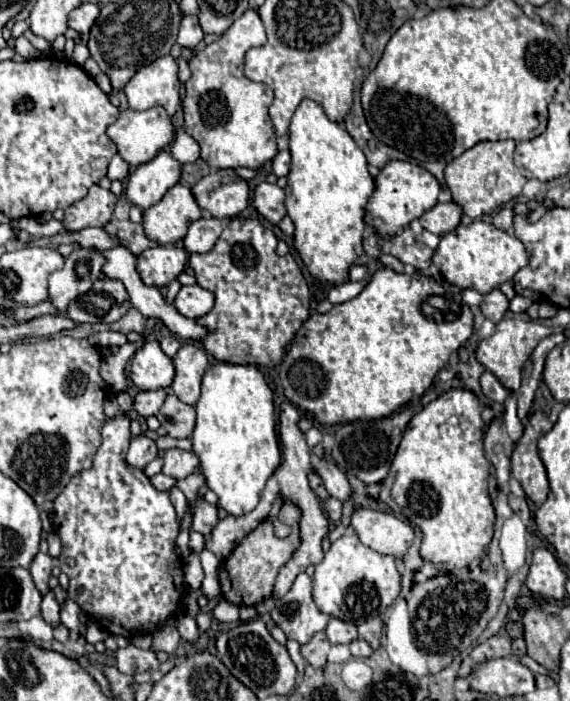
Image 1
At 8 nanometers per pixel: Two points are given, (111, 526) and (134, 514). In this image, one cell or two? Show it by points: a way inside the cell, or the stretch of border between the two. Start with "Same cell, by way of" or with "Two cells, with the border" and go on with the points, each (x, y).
Same cell, by way of (115, 521), (121, 515)

